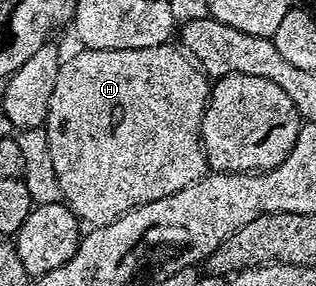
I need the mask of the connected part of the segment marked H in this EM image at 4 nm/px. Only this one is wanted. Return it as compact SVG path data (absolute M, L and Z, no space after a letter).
M164 45L155 48L115 49L114 51L90 51L81 49L78 55L73 55L70 59L68 56L68 58L62 62L61 68L59 69L59 77L55 77L55 93L51 93L51 105L49 106L49 112L43 124L43 130L49 142L49 148L51 149L51 161L55 164L55 173L59 176L59 189L61 190L64 202L74 211L74 213L76 213L82 224L102 227L111 221L115 221L119 217L123 217L128 211L134 211L139 205L147 205L151 201L159 201L159 197L171 197L171 193L179 193L179 189L187 189L187 185L199 181L206 175L207 164L205 162L205 147L201 143L201 122L205 116L205 107L209 103L211 80L209 76L189 58L184 50L178 49L176 46L174 47L175 48L173 48L173 45Z

